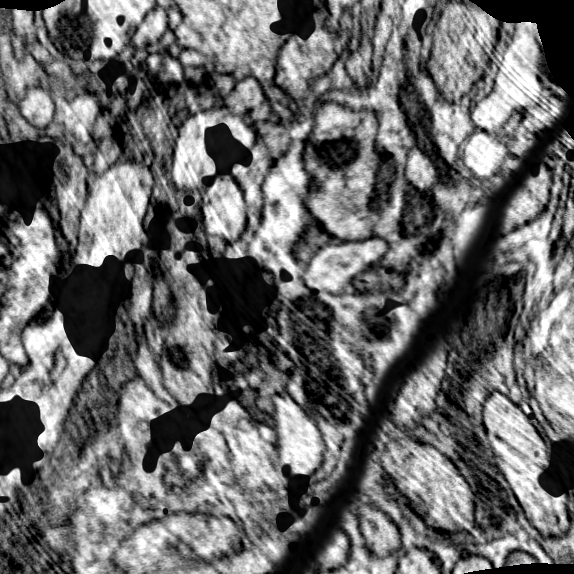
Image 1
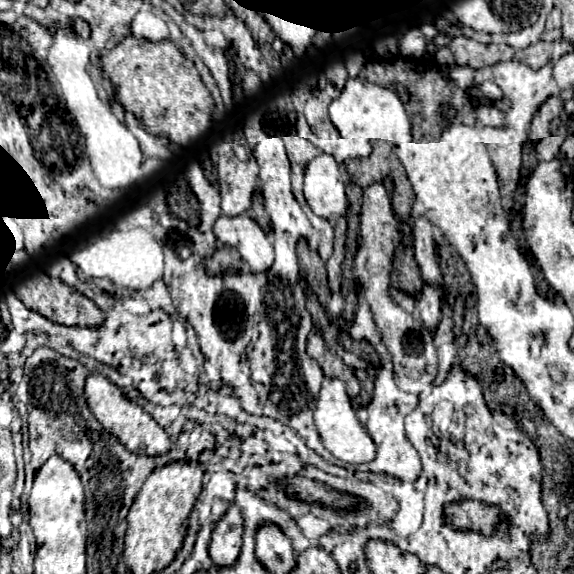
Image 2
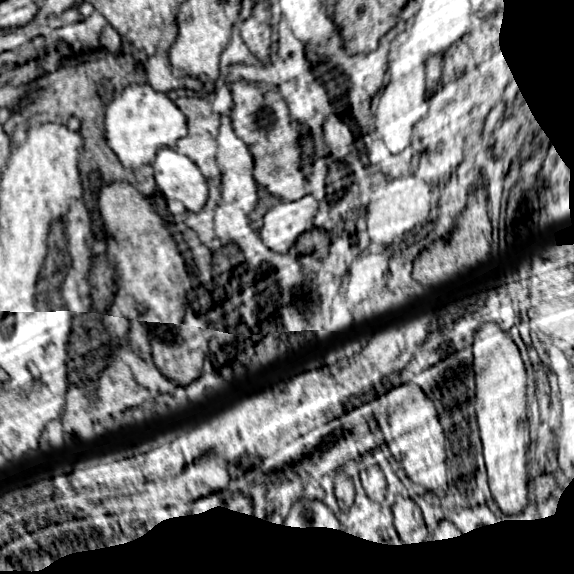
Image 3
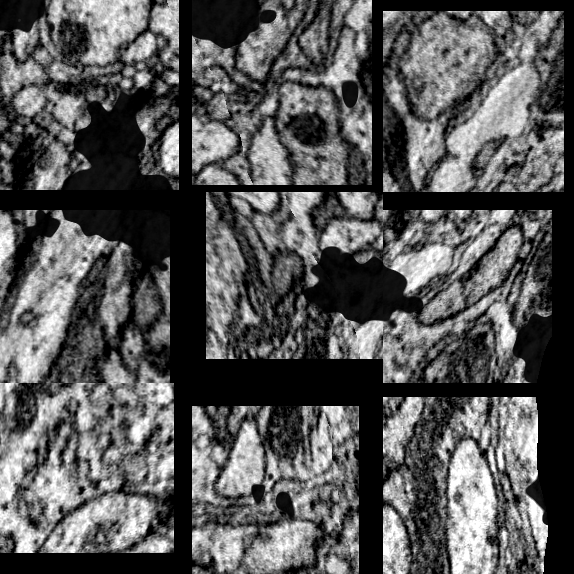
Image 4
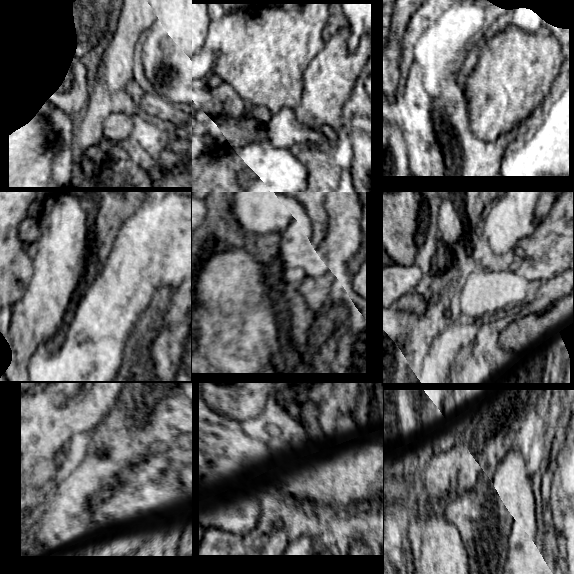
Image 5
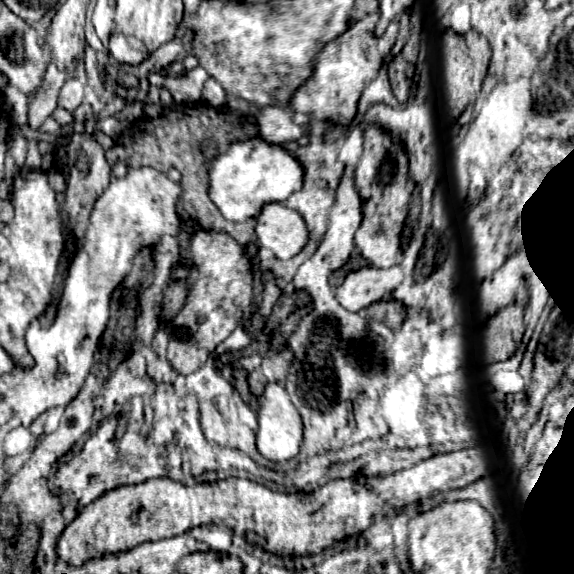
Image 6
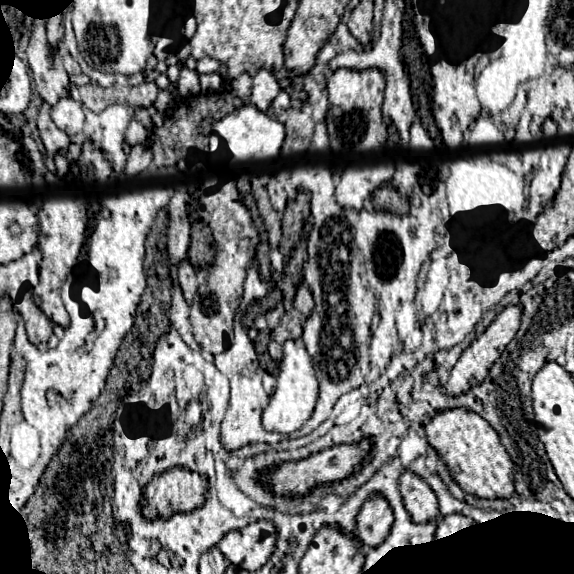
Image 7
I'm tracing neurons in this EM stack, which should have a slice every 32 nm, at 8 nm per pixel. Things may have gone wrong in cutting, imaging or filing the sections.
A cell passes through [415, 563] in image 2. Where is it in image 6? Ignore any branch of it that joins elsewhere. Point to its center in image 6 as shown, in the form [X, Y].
[222, 572]

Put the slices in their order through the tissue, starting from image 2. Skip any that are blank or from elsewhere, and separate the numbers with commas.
2, 7, 1, 4, 5, 3, 6

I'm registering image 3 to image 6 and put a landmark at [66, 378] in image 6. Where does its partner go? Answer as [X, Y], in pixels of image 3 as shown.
[46, 389]

